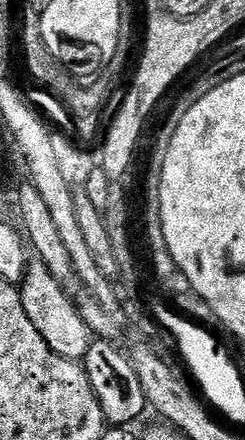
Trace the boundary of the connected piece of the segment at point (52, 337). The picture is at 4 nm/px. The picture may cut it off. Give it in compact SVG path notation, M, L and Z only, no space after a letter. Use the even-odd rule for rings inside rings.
M32 263L28 266L28 274L18 286L22 307L26 307L26 315L30 315L30 323L38 327L38 335L46 339L50 351L62 355L66 359L77 363L83 362L88 348L92 346L94 334L87 323L82 319L77 302L68 298L65 286L46 266L39 263Z

